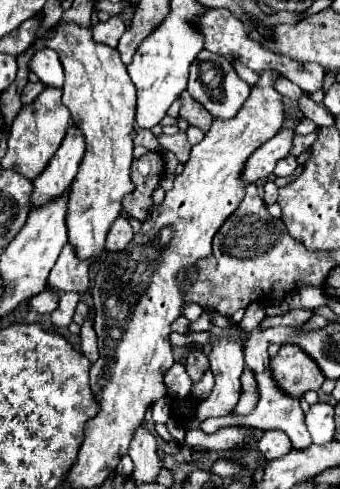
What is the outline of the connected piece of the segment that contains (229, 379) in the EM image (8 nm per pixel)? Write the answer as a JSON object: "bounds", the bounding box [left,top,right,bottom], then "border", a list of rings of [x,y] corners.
{"bounds":[186,339,244,429],"border":[[[214,339],[212,351],[208,355],[210,369],[216,377],[216,385],[208,399],[200,401],[195,416],[186,423],[187,429],[200,426],[202,419],[210,415],[226,415],[232,413],[240,399],[240,375],[244,371],[244,355],[242,345],[236,339]]]}

